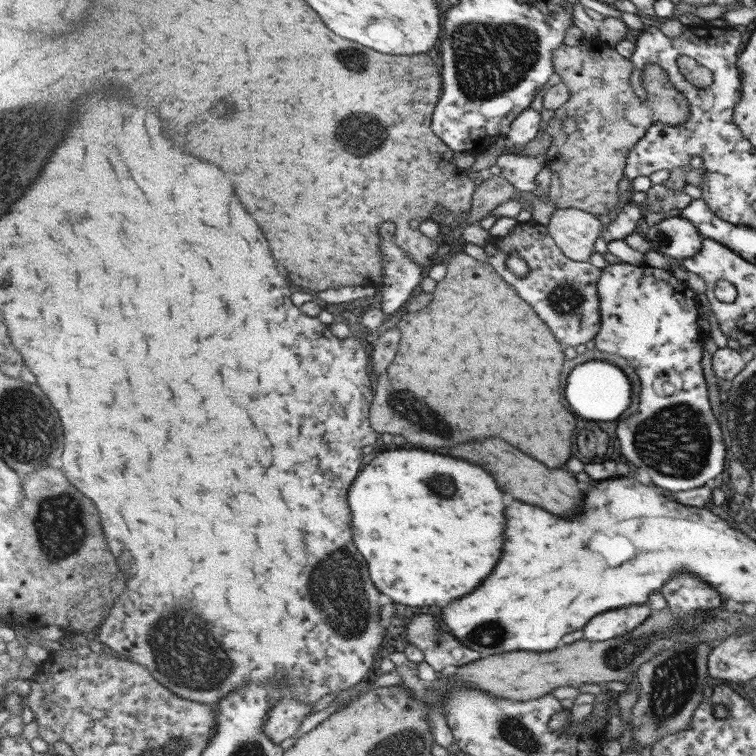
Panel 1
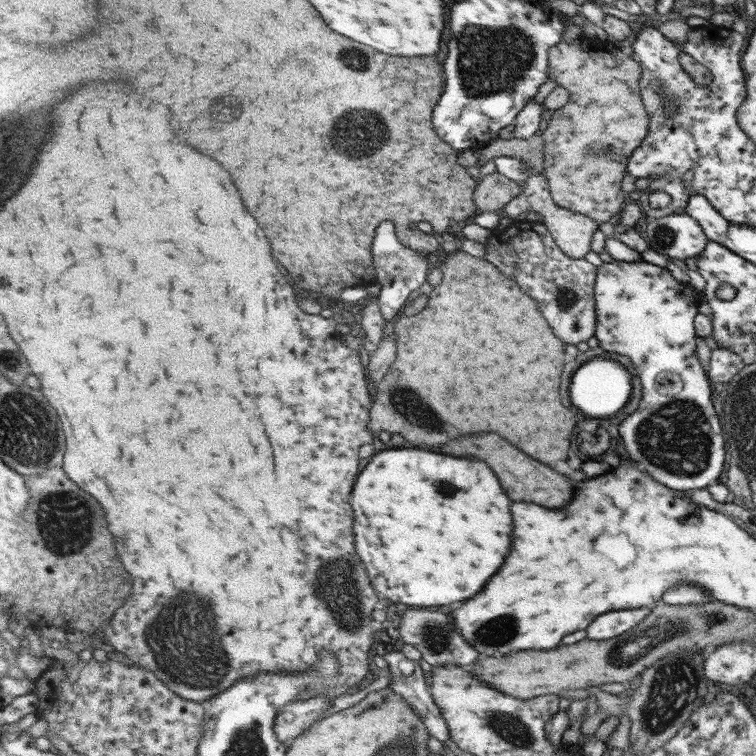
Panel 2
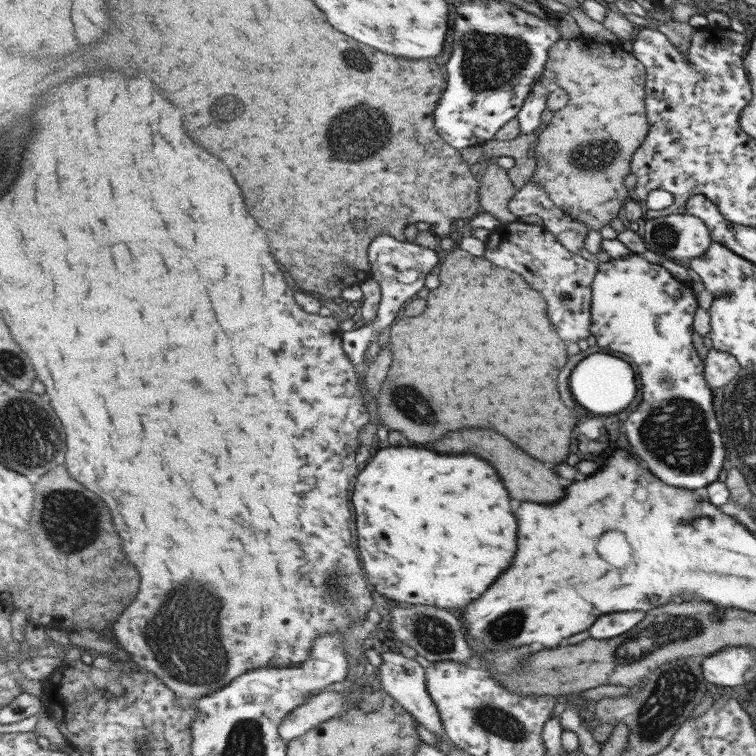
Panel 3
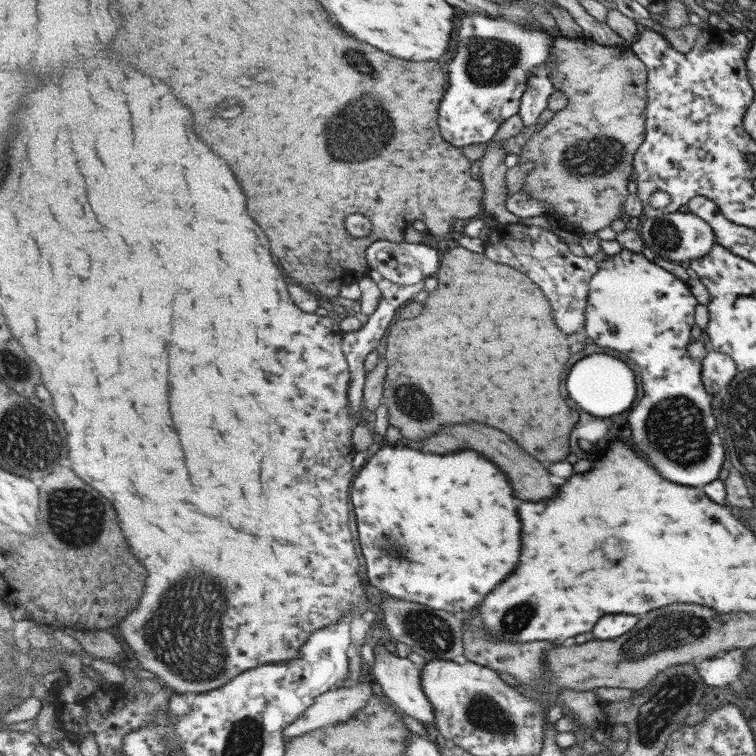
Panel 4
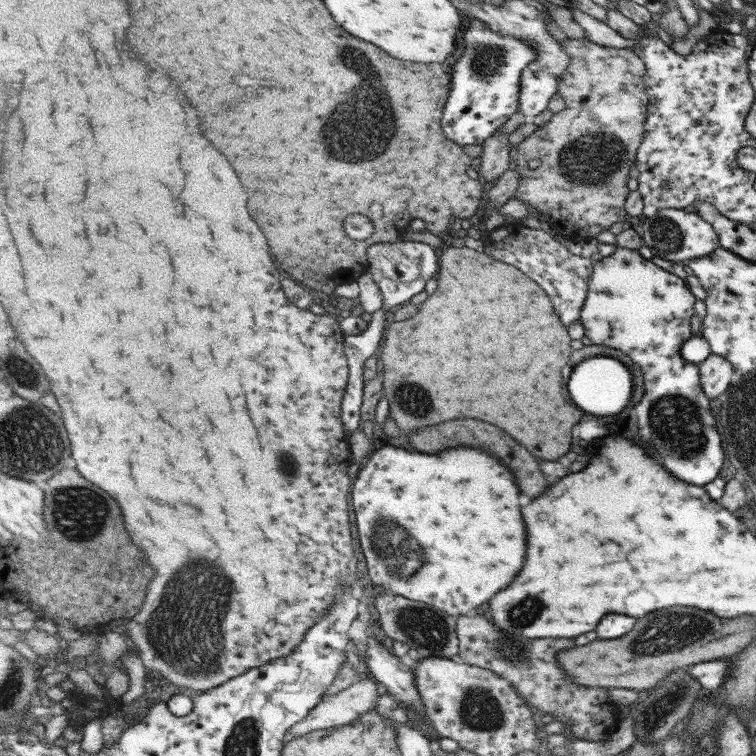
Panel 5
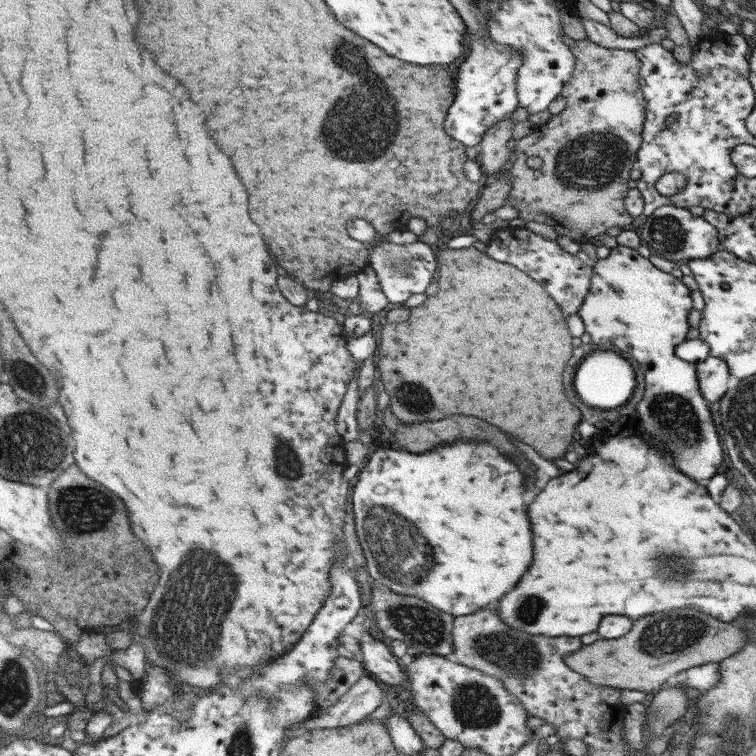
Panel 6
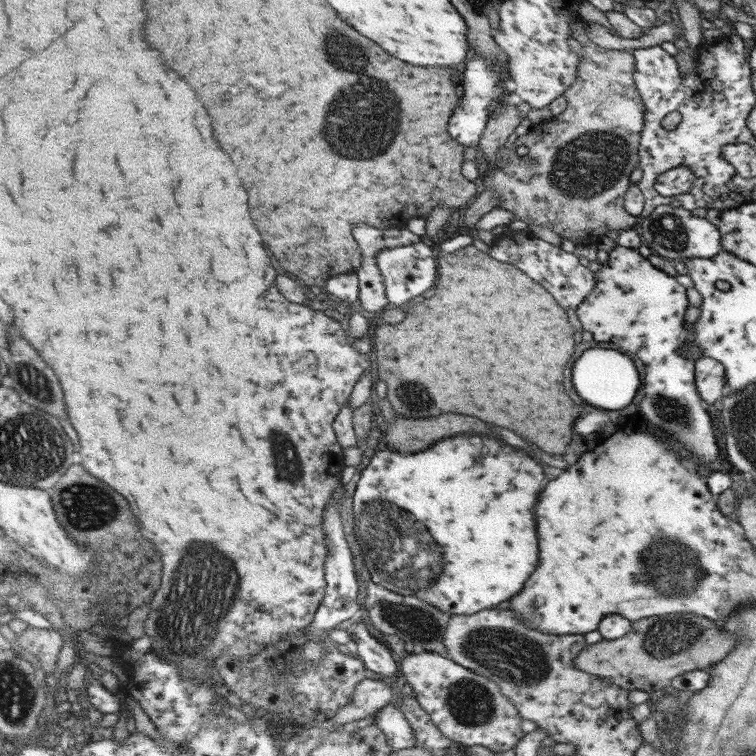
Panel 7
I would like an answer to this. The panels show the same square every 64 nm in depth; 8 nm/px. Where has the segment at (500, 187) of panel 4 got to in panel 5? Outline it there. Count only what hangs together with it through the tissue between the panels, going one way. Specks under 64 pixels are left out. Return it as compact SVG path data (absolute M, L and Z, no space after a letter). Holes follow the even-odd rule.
M498 130L483 144L480 156L480 178L492 186L501 174L509 170L509 134Z

